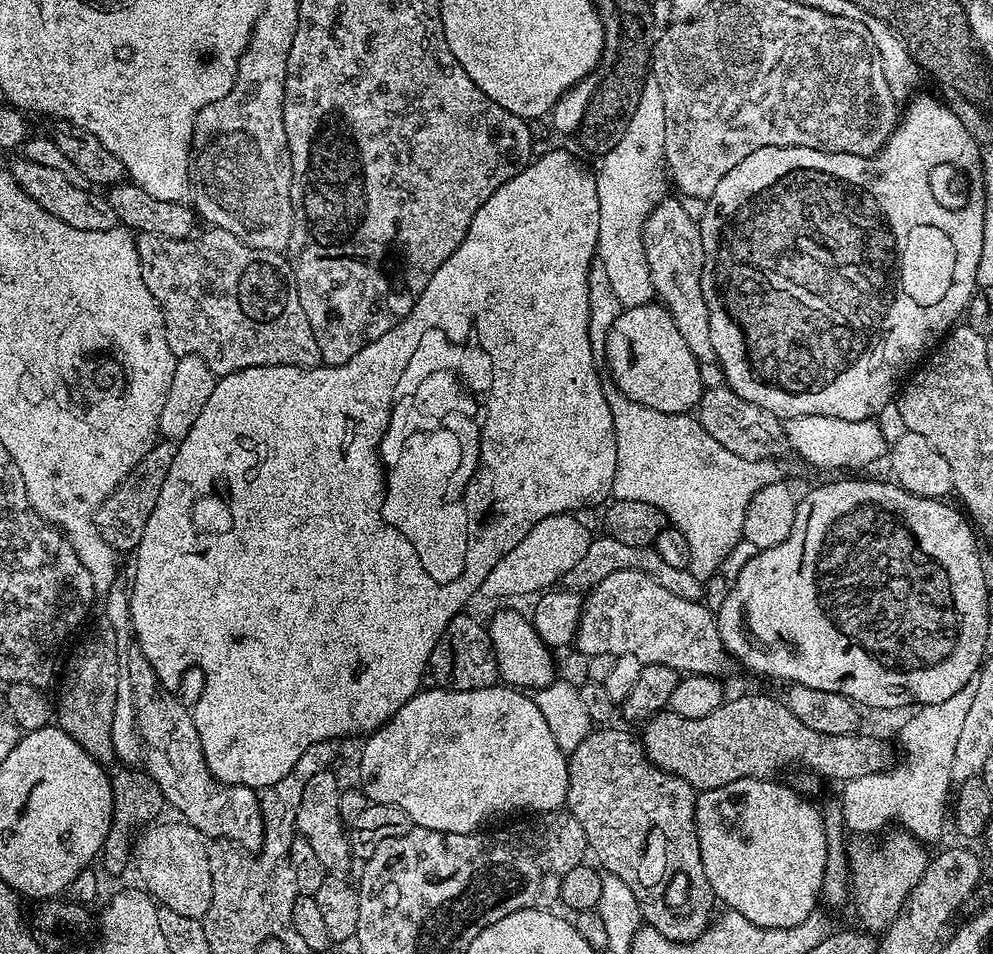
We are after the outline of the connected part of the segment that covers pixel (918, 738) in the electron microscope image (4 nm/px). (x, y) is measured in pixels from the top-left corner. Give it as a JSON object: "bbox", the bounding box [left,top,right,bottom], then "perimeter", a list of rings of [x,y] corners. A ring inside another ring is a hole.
{"bbox":[840,683,975,846],"perimeter":[[[975,683],[964,684],[954,698],[917,707],[913,711],[916,713],[900,728],[904,761],[893,763],[885,772],[866,774],[866,778],[854,778],[843,785],[840,804],[844,807],[844,824],[850,831],[883,833],[887,824],[896,824],[892,826],[899,826],[928,846],[943,834],[950,816],[954,750],[973,703],[975,688]]]}

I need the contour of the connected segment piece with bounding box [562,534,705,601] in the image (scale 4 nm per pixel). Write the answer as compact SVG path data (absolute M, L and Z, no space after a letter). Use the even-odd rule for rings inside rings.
M607 534L597 535L590 542L586 554L582 554L582 559L575 564L574 570L564 575L562 584L565 589L590 590L598 582L602 582L602 578L606 578L609 574L618 574L618 570L638 570L642 574L652 576L659 584L666 586L670 594L678 594L678 598L699 601L705 599L705 585L698 578L694 578L694 574L687 568L670 566L667 562L662 562L655 547L626 546L626 542L618 542L618 538Z

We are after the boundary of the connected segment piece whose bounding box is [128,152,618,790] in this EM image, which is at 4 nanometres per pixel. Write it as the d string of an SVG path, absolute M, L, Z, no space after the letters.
M548 152L545 156L537 155L531 164L525 166L514 178L510 178L510 182L503 184L480 207L478 214L474 214L474 222L470 222L470 230L462 246L458 246L458 250L454 250L454 254L450 254L450 258L446 258L446 262L438 266L434 278L430 278L426 290L422 290L410 314L406 314L406 318L398 322L394 330L386 330L386 334L382 334L378 342L370 342L366 350L358 350L358 354L354 354L350 362L318 368L258 366L238 370L217 379L214 394L210 394L210 399L206 401L202 414L198 414L198 422L194 422L190 434L186 434L184 439L179 441L174 462L170 462L170 474L166 474L162 494L158 494L158 506L154 506L154 514L150 514L150 522L146 522L146 534L142 534L142 542L136 547L134 553L136 573L130 576L128 597L130 632L136 635L135 645L140 652L146 654L146 660L150 662L150 666L154 666L154 674L158 674L162 686L173 690L179 689L184 672L190 671L191 668L201 668L204 671L204 689L201 690L196 705L194 703L191 705L190 711L194 726L198 730L198 738L202 742L208 775L212 779L219 780L221 784L241 784L247 788L263 790L274 786L274 782L282 782L282 778L286 778L286 774L294 770L294 762L298 762L298 758L302 758L302 754L310 746L327 740L339 741L340 736L356 736L359 732L371 734L381 728L394 713L402 710L402 706L406 706L410 697L421 691L423 684L420 683L423 682L424 676L426 680L428 672L428 659L434 646L438 646L438 638L442 638L442 630L446 630L446 626L450 626L454 617L461 615L467 609L464 607L467 606L468 599L479 593L482 582L486 582L486 574L490 574L490 570L498 566L500 559L510 554L510 550L514 550L514 546L518 546L518 542L522 542L522 538L526 538L526 534L530 534L530 530L534 530L534 526L538 526L542 518L576 514L581 511L579 508L592 508L600 503L603 505L612 496L612 483L618 462L614 418L610 418L610 406L606 406L606 398L602 394L602 372L596 369L599 368L598 361L592 353L588 329L590 322L588 275L593 260L597 259L599 221L595 175L591 171L588 173L568 152Z

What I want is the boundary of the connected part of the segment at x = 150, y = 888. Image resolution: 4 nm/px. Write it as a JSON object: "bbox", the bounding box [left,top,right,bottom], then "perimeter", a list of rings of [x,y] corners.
{"bbox":[134,822,212,918],"perimeter":[[[187,822],[180,824],[153,823],[134,840],[134,868],[144,879],[143,887],[162,908],[178,914],[202,918],[210,910],[212,901],[212,875],[208,861],[209,845],[197,828]]]}

